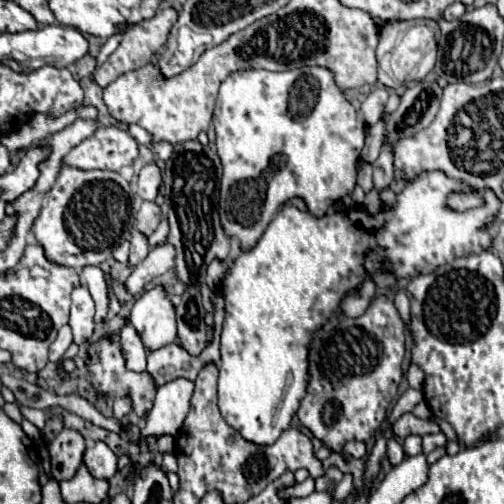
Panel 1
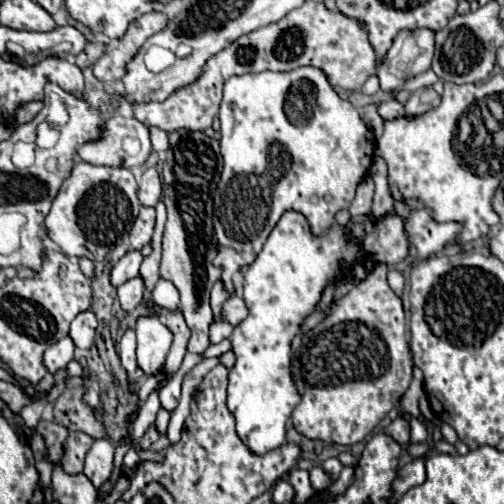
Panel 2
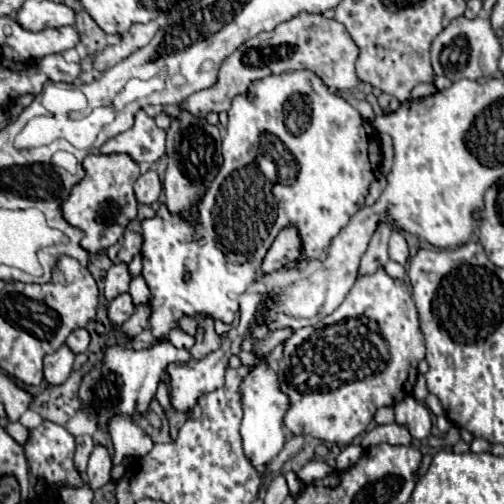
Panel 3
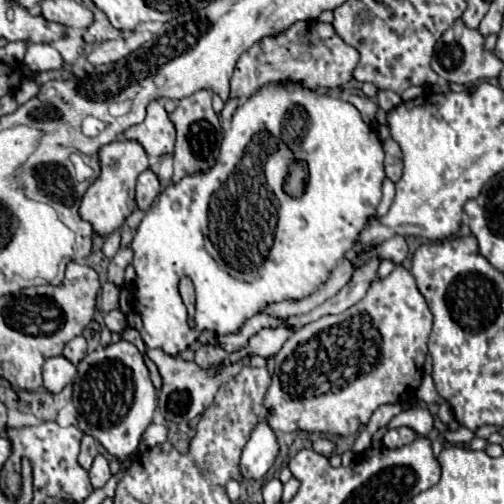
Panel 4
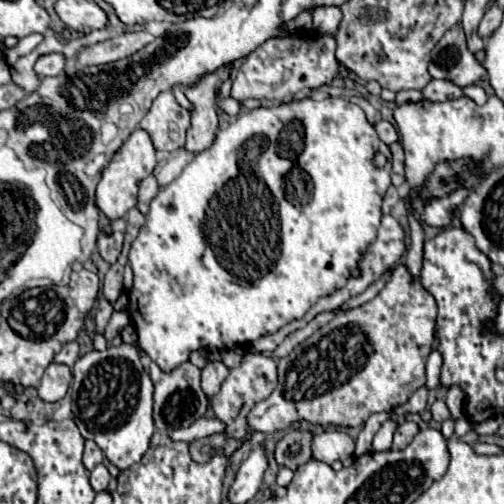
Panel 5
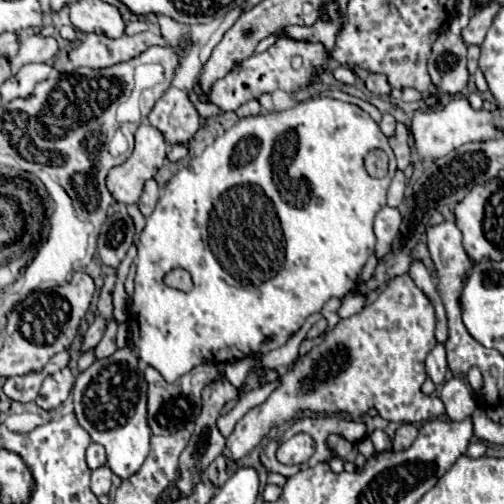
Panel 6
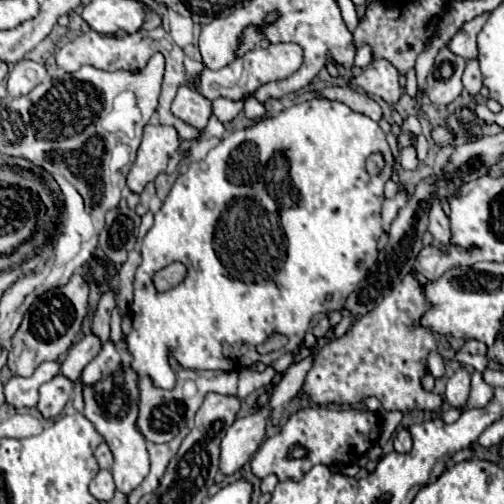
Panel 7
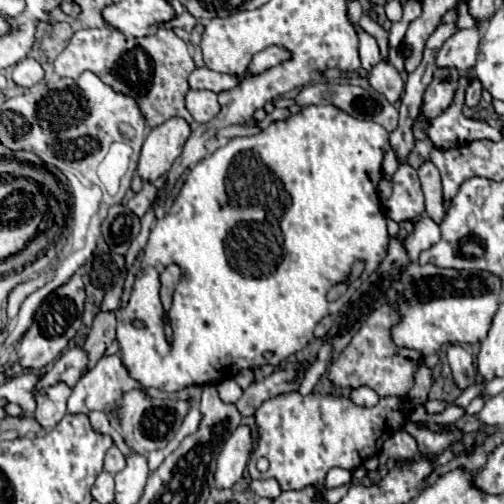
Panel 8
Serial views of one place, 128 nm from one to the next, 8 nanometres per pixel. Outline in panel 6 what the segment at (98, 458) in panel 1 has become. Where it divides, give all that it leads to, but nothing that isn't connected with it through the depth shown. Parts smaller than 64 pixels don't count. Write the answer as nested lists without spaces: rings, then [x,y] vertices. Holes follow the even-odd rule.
[[[100,466],[92,472],[92,492],[96,496],[102,496],[102,494],[108,494],[110,492],[110,486],[112,486],[112,472],[108,466]]]

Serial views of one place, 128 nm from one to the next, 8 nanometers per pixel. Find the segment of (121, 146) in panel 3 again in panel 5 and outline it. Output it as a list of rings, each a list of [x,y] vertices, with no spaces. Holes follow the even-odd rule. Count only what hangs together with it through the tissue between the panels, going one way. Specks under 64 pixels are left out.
[[[162,92],[142,118],[140,128],[150,132],[158,150],[174,152],[186,144],[190,112],[176,102],[172,92]]]

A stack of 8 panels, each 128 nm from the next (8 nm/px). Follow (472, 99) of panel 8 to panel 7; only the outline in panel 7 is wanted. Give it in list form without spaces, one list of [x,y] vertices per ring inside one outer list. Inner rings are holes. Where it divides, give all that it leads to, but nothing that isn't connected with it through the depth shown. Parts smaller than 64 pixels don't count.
[[[468,60],[466,64],[466,70],[464,70],[464,88],[470,96],[476,96],[482,88],[482,74],[480,74],[480,68],[478,68],[478,60]]]

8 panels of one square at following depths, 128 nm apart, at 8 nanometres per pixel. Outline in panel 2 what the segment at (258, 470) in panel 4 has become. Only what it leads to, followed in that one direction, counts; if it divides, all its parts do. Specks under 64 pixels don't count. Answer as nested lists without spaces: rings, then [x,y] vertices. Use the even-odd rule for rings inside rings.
[[[284,212],[272,234],[268,236],[262,252],[256,256],[256,260],[248,266],[244,278],[244,300],[250,308],[248,318],[234,328],[230,340],[236,354],[236,366],[230,370],[228,376],[228,408],[236,418],[236,432],[240,440],[256,454],[262,456],[270,450],[280,448],[286,444],[286,422],[294,410],[294,406],[300,402],[300,396],[296,392],[296,386],[292,384],[290,376],[290,340],[298,334],[300,322],[310,316],[318,304],[318,298],[326,284],[338,274],[340,268],[348,270],[356,262],[364,258],[362,246],[352,244],[344,238],[344,228],[334,226],[328,236],[312,236],[306,218],[300,212]]]

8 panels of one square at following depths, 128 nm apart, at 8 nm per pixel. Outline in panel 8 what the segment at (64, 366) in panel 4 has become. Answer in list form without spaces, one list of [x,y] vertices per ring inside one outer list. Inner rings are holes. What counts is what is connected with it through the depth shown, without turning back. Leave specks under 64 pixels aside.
[[[56,384],[36,394],[38,408],[34,412],[34,418],[42,428],[50,430],[66,416],[66,400],[70,394],[72,394],[72,388],[68,388],[66,384]]]

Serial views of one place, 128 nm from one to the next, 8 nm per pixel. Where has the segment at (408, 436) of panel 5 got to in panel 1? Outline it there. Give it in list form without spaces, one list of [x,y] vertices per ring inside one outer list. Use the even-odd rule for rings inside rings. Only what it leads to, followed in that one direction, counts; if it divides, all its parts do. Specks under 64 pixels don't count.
[[[406,412],[402,414],[396,424],[392,426],[392,432],[396,438],[406,438],[408,434],[438,434],[440,432],[440,426],[432,419],[422,419],[414,416],[412,412]]]

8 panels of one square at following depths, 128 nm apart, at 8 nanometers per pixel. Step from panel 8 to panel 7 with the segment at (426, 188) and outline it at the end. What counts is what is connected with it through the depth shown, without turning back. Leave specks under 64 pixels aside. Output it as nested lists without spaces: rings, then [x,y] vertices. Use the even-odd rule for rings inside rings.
[[[434,194],[432,198],[432,208],[430,208],[430,222],[428,222],[428,230],[432,232],[434,240],[448,244],[448,236],[450,236],[450,222],[448,216],[442,210],[442,202],[438,198],[438,194]]]

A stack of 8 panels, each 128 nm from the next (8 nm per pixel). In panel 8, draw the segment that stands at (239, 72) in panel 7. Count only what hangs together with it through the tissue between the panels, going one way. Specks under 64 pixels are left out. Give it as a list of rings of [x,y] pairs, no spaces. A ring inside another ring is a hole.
[[[272,46],[272,48],[266,48],[262,52],[258,52],[250,64],[250,72],[264,72],[276,64],[280,64],[282,60],[288,58],[288,52],[284,48],[278,48],[278,46]],[[196,68],[190,78],[188,84],[192,90],[212,90],[212,92],[222,92],[222,90],[230,90],[238,84],[236,76],[228,76],[228,74],[220,74],[214,72],[210,68]]]

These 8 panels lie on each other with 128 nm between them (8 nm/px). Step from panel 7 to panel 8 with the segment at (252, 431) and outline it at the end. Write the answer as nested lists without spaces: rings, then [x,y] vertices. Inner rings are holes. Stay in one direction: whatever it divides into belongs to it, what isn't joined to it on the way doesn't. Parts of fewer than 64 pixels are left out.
[[[238,426],[238,430],[230,436],[230,440],[224,444],[220,456],[218,456],[218,468],[216,468],[216,488],[230,488],[240,478],[248,464],[252,452],[252,436],[248,426]]]

